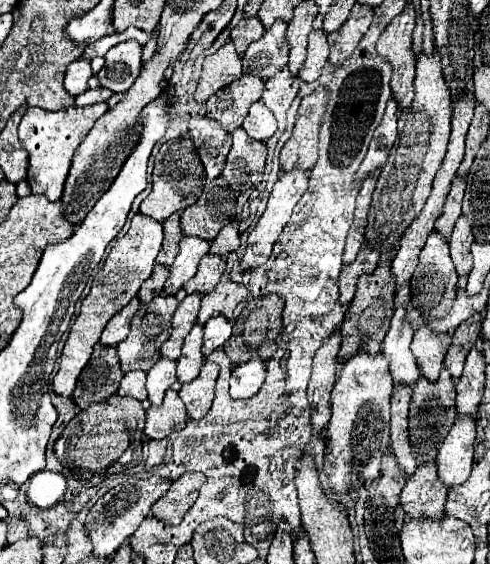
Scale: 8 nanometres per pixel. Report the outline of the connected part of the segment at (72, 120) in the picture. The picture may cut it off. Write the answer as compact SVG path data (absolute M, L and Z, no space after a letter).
M106 102L84 106L84 108L74 108L70 106L68 110L58 110L58 112L48 112L42 108L28 108L20 120L18 134L24 150L28 152L28 184L32 188L32 194L44 194L50 202L60 200L64 180L72 162L72 154L78 148L78 144L86 138L94 122L108 110Z

